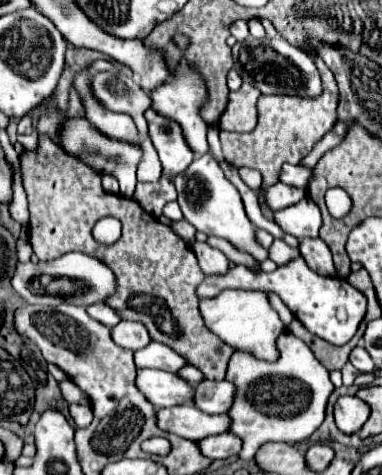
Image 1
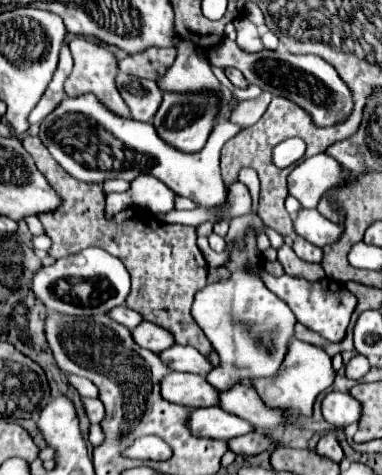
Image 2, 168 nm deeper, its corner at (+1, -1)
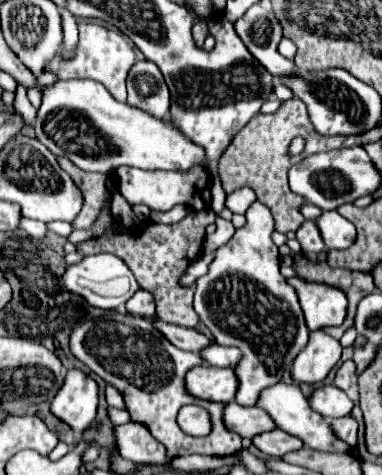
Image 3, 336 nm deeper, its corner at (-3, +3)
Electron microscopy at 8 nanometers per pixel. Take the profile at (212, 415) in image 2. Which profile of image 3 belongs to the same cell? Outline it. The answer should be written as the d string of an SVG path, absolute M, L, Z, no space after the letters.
M230 402L228 410L224 410L224 422L230 430L246 430L238 432L242 438L254 438L262 432L272 432L278 428L266 410L258 406L254 408L236 406L236 402Z

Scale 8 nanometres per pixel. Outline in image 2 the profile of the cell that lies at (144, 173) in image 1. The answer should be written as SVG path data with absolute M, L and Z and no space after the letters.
M142 174L130 184L128 192L112 192L106 196L106 216L112 218L128 206L144 206L154 214L166 214L174 210L174 194L158 178Z

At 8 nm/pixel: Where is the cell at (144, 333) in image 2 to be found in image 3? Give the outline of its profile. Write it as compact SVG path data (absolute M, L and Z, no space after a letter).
M156 320L154 326L164 332L164 336L178 348L182 350L190 350L190 352L200 352L204 350L206 346L212 344L210 338L206 338L202 332L194 330L194 328L184 328L184 326L176 326L176 324L166 324L166 322L160 322Z

